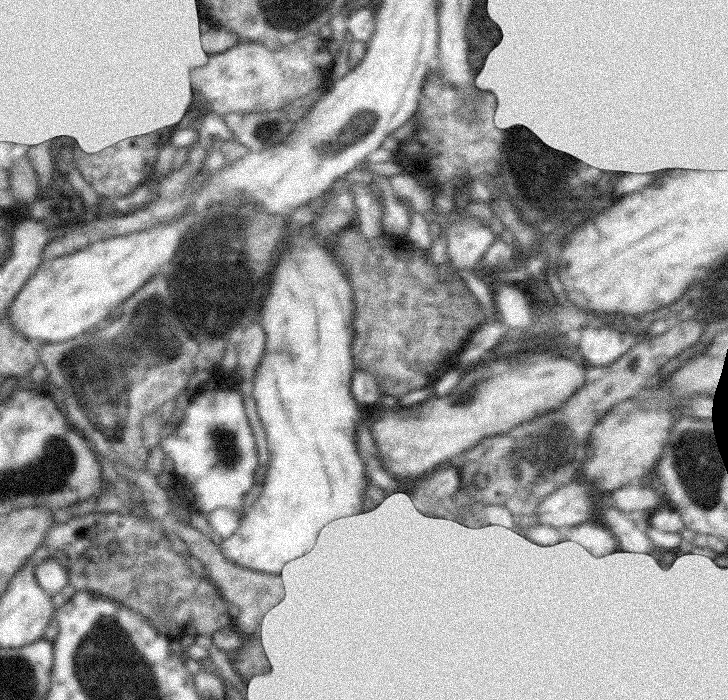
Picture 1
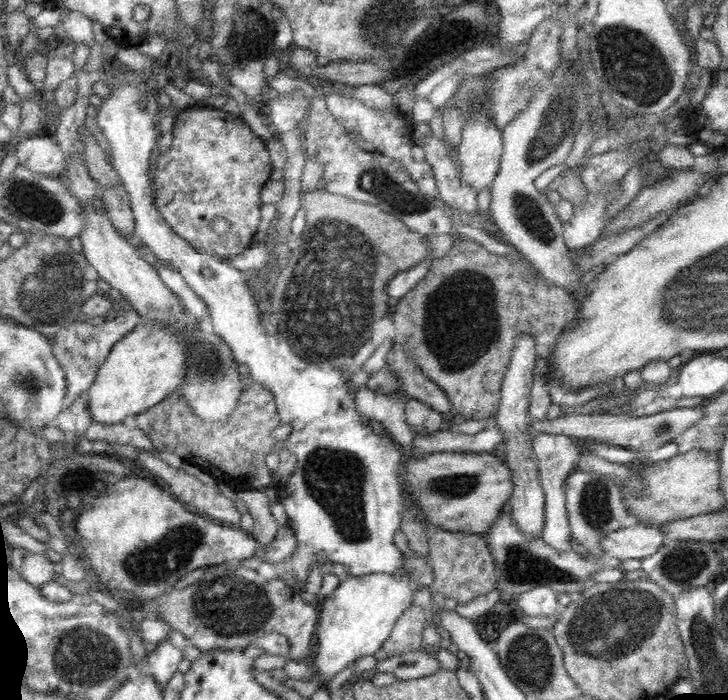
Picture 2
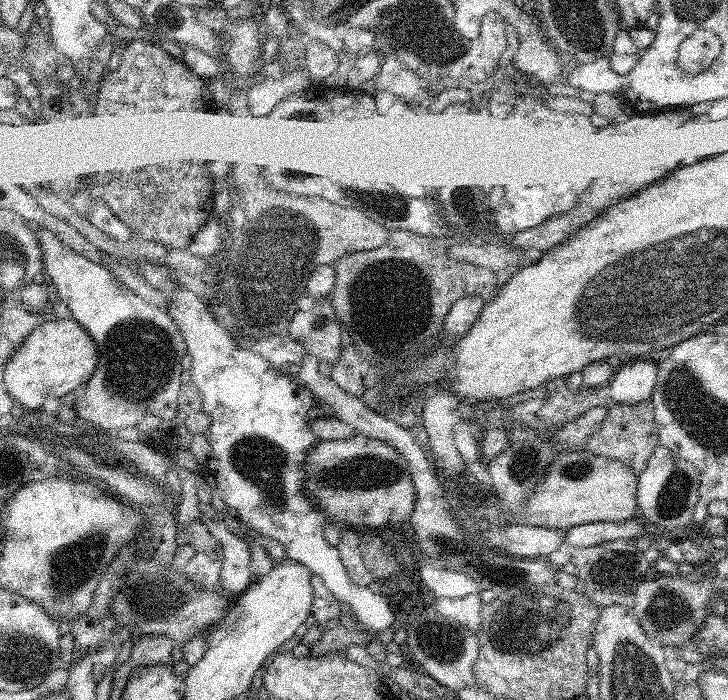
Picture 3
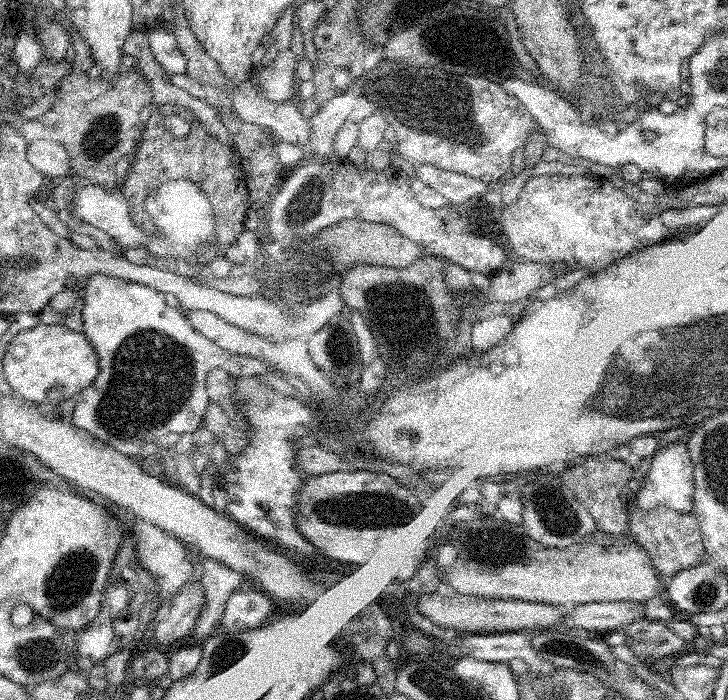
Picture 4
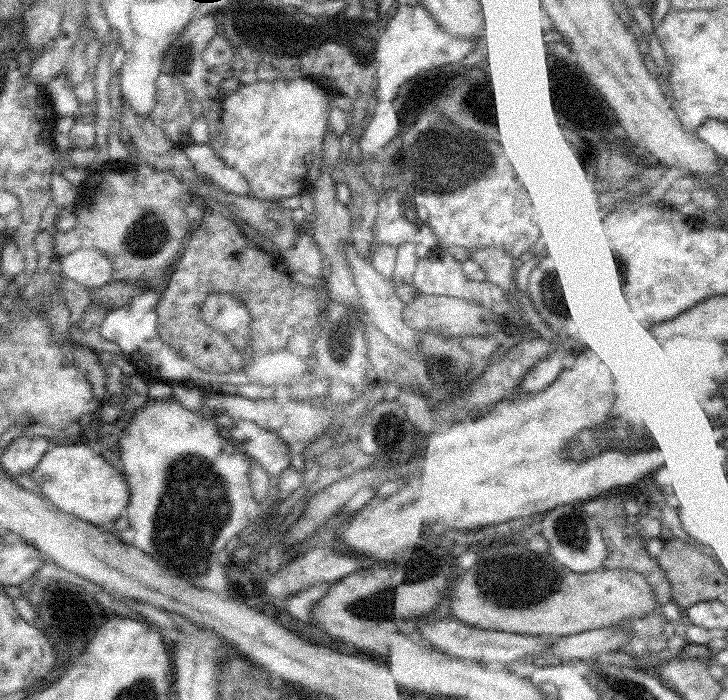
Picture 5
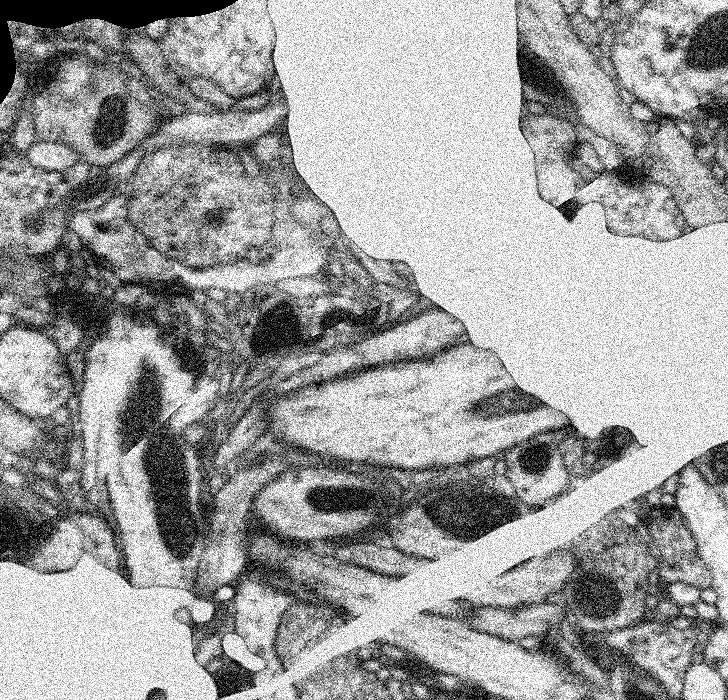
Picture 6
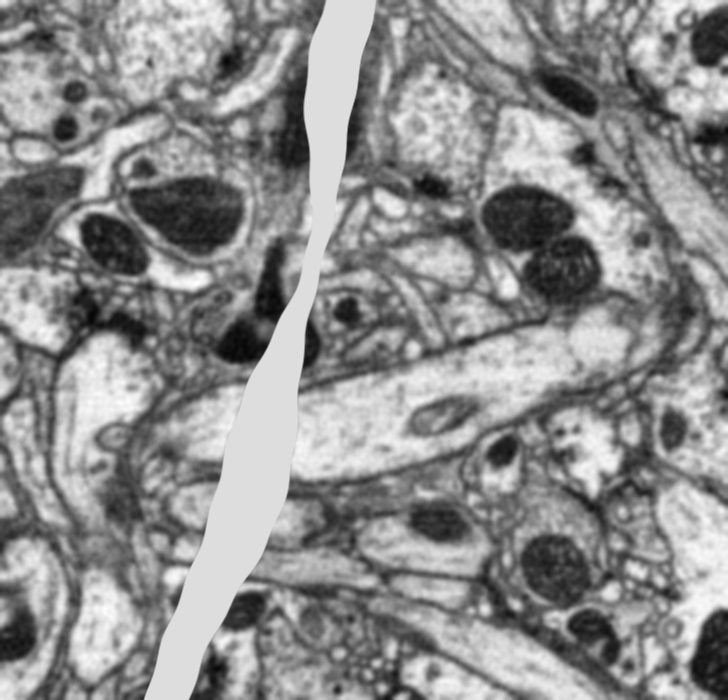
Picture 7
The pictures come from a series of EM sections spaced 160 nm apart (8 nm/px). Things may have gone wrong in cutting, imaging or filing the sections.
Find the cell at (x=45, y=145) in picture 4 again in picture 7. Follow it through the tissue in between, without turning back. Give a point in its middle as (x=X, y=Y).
(x=31, y=152)

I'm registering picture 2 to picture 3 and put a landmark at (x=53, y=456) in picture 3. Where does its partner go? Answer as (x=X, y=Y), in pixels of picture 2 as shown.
(x=125, y=480)

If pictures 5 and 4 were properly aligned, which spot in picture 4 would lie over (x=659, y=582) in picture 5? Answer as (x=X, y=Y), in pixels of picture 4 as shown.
(x=639, y=562)

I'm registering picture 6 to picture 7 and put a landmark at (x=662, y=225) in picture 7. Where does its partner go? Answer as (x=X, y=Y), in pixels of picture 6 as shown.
(x=676, y=213)

